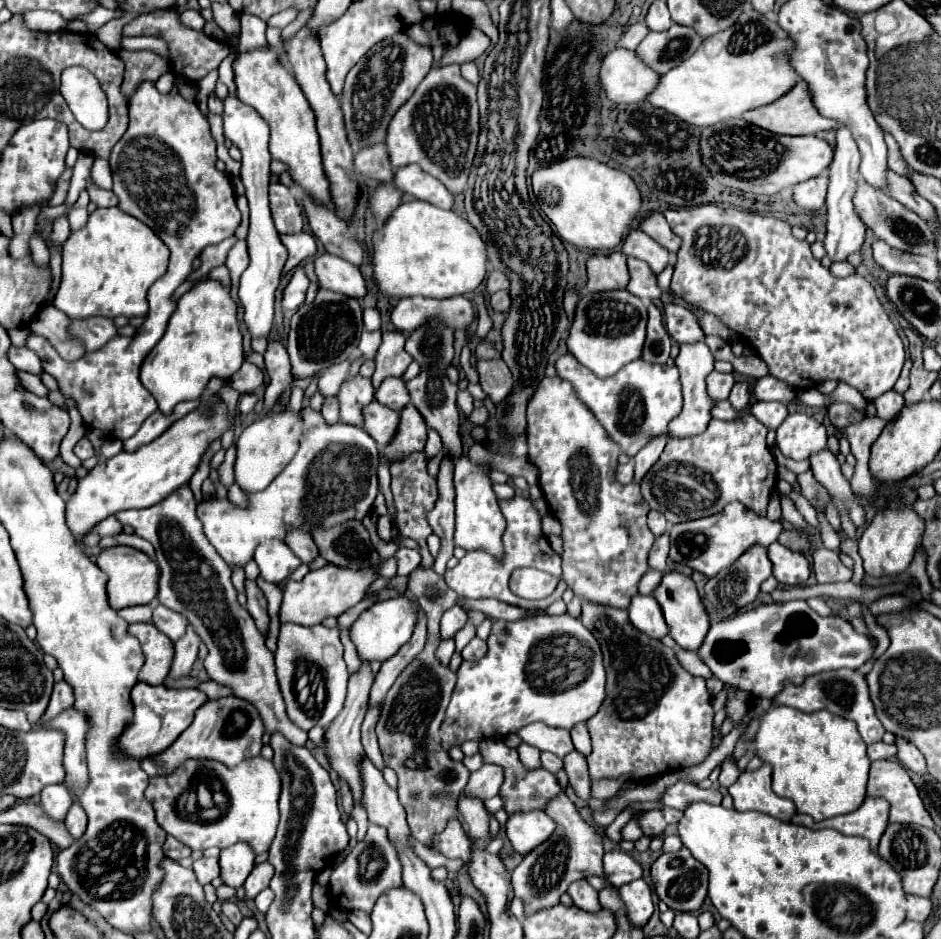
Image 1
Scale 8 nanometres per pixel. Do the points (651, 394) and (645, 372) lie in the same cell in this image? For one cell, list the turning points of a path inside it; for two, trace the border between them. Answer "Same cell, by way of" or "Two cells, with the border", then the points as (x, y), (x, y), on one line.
Same cell, by way of (649, 383)

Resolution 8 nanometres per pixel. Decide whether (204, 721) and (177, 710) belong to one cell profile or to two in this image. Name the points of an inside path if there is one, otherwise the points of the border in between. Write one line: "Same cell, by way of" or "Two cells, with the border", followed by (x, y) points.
Two cells, with the border (140, 760), (148, 757), (148, 755), (157, 755), (168, 749), (193, 723), (196, 711), (209, 700)

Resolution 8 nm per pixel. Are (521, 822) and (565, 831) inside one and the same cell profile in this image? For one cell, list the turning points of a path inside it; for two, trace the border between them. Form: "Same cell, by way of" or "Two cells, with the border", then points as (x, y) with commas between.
Two cells, with the border (529, 852), (539, 847), (545, 840), (548, 840), (549, 836), (552, 836), (552, 833), (556, 830), (556, 822), (553, 822), (553, 819), (545, 810)

